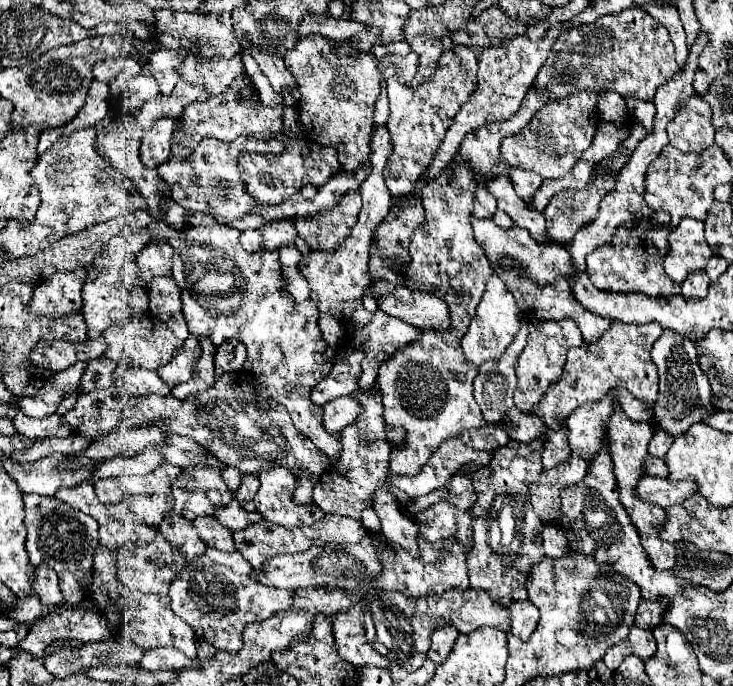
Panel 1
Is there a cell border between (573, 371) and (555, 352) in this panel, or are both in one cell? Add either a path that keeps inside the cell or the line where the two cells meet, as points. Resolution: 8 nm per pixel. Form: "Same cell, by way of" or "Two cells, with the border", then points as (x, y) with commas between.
Two cells, with the border (533, 413), (534, 406), (543, 399), (543, 396), (552, 386), (557, 385), (562, 379), (563, 367), (570, 350), (582, 347), (584, 342)

